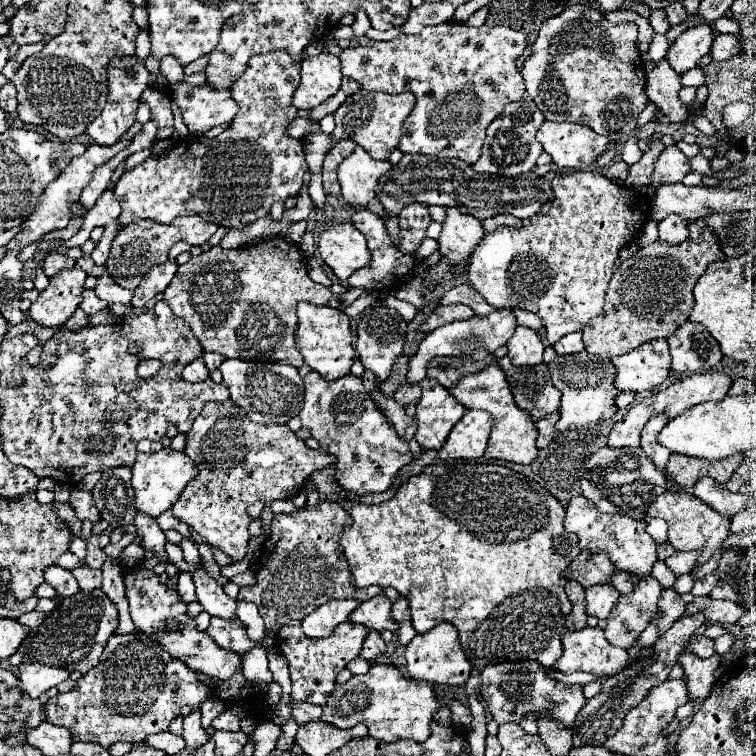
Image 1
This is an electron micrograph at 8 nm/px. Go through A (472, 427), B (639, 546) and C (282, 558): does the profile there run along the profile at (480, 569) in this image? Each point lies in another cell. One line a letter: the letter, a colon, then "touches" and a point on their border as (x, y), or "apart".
A: touches (465, 459)
B: touches (571, 531)
C: touches (345, 555)

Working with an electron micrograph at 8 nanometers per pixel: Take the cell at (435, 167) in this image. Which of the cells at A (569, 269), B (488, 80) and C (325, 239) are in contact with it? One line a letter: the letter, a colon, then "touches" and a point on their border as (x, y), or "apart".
A: touches (552, 190)
B: touches (440, 157)
C: apart

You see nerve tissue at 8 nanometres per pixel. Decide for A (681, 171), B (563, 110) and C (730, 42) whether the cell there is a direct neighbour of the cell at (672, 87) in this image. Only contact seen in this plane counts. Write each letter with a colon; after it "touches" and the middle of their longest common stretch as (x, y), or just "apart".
A: apart
B: touches (644, 89)
C: apart

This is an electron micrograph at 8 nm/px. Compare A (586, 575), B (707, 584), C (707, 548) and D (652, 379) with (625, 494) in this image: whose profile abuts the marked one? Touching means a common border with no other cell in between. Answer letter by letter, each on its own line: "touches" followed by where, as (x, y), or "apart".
A: apart
B: apart
C: touches (653, 501)
D: apart

